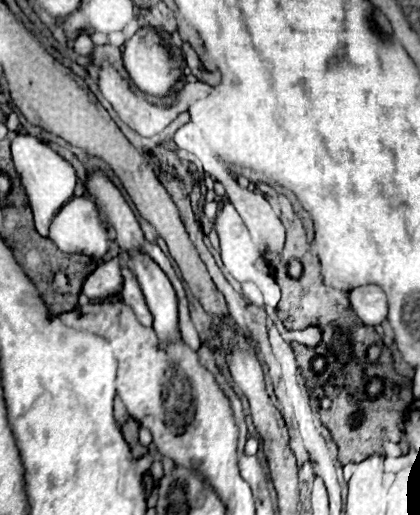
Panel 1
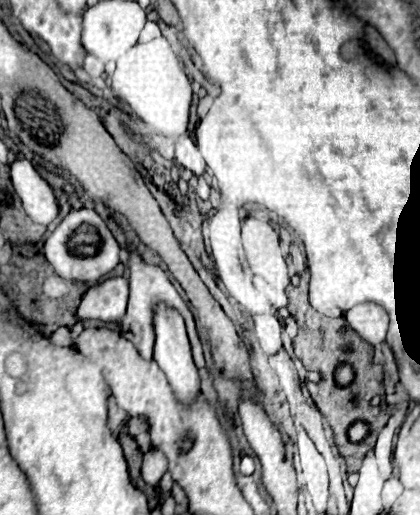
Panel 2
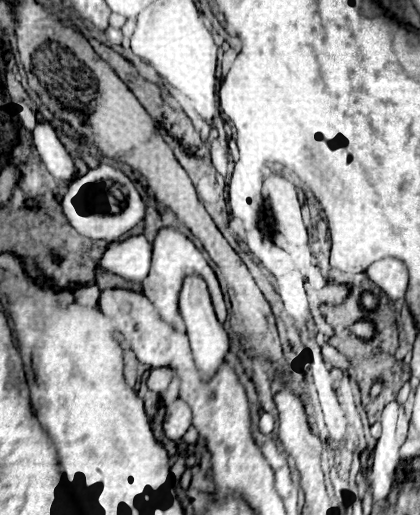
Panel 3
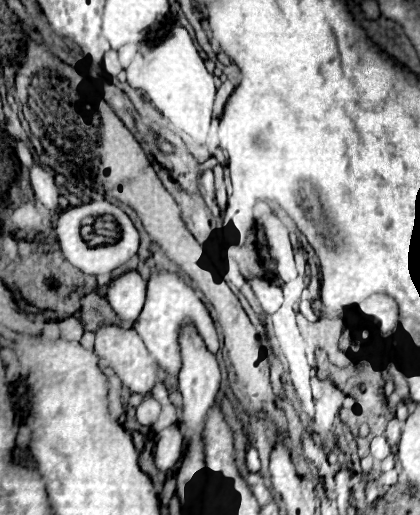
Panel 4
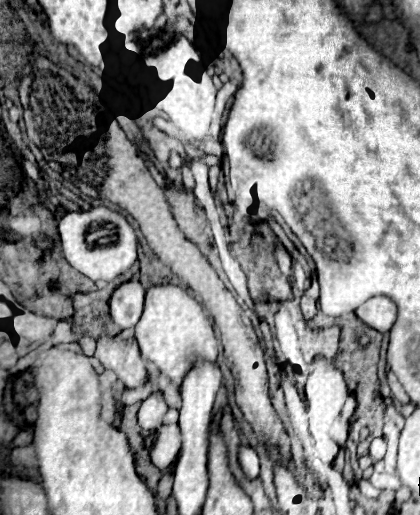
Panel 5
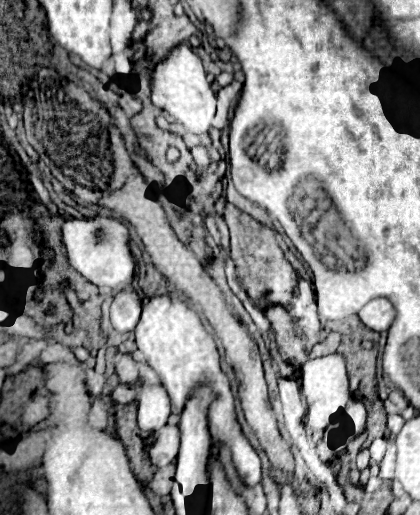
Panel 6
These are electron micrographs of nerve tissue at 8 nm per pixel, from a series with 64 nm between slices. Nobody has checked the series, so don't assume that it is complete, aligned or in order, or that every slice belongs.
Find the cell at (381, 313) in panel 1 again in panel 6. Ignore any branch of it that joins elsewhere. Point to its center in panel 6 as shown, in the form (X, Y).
(379, 314)

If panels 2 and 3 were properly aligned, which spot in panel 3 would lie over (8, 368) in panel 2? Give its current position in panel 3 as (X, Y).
(29, 321)

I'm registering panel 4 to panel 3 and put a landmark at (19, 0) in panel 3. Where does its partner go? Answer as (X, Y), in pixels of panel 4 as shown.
(16, 28)

